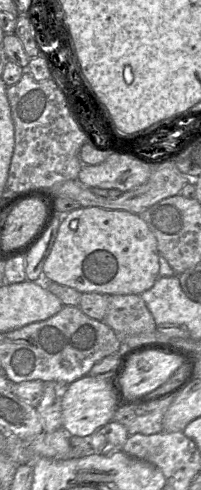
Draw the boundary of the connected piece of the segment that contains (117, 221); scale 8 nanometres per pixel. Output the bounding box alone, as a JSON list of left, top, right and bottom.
[43,207,159,294]

